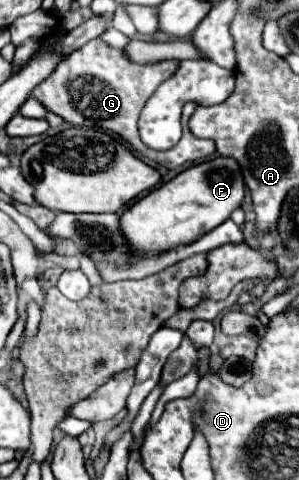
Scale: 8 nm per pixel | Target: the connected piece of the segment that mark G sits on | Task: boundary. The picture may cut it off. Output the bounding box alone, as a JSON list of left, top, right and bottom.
[31,39,215,169]

